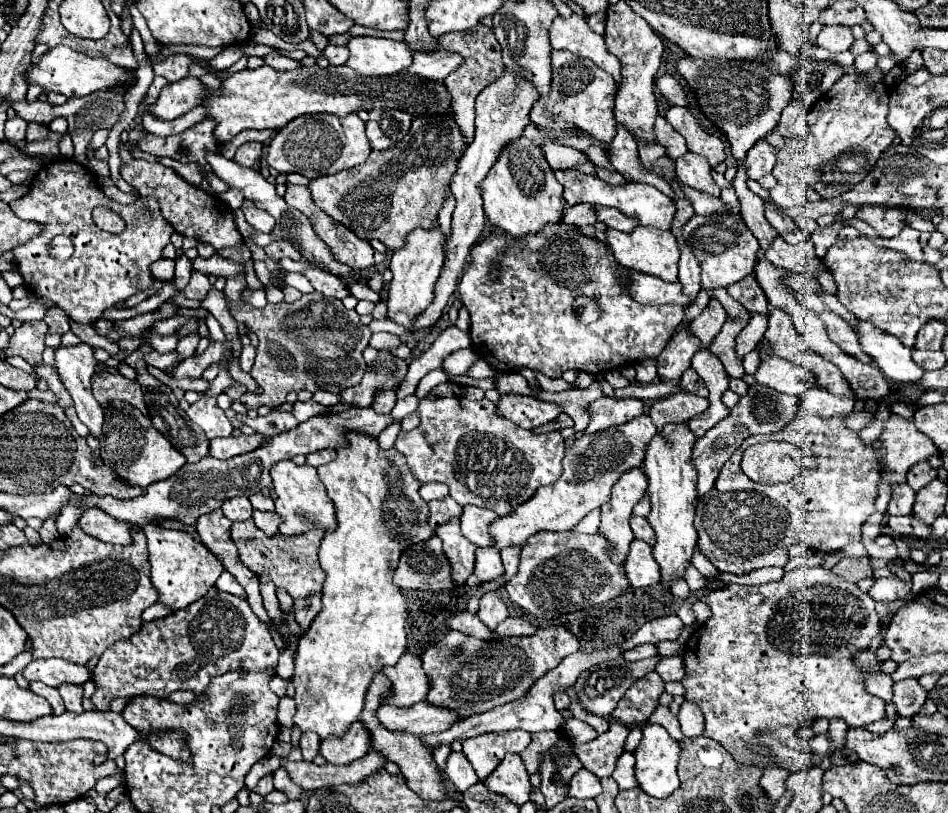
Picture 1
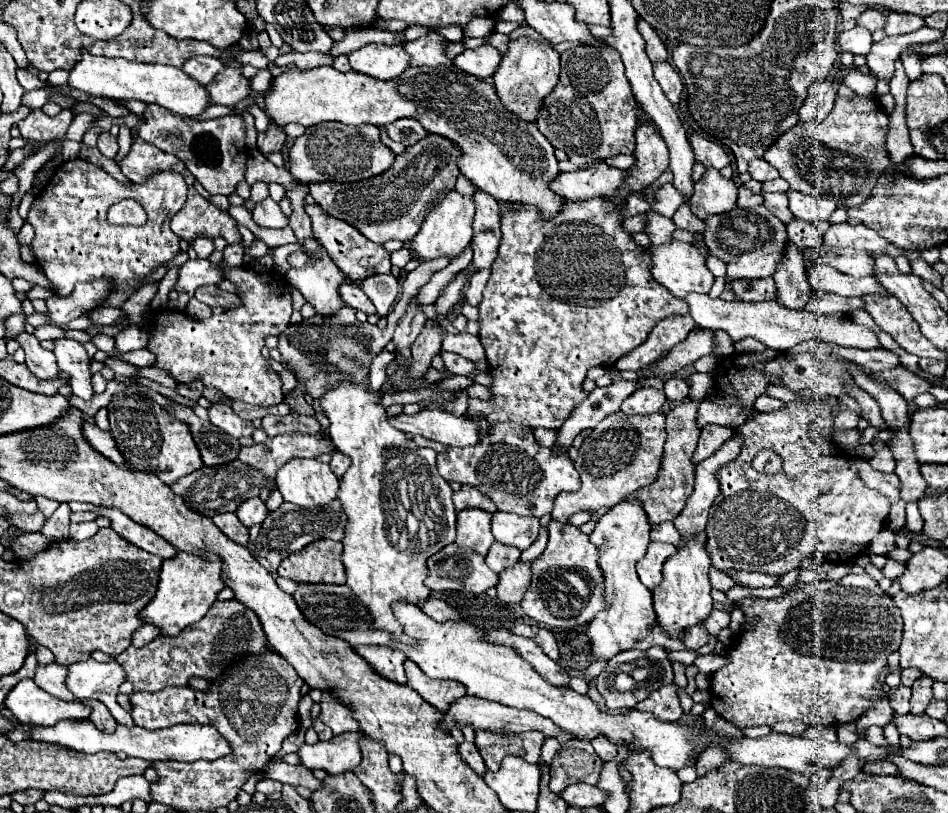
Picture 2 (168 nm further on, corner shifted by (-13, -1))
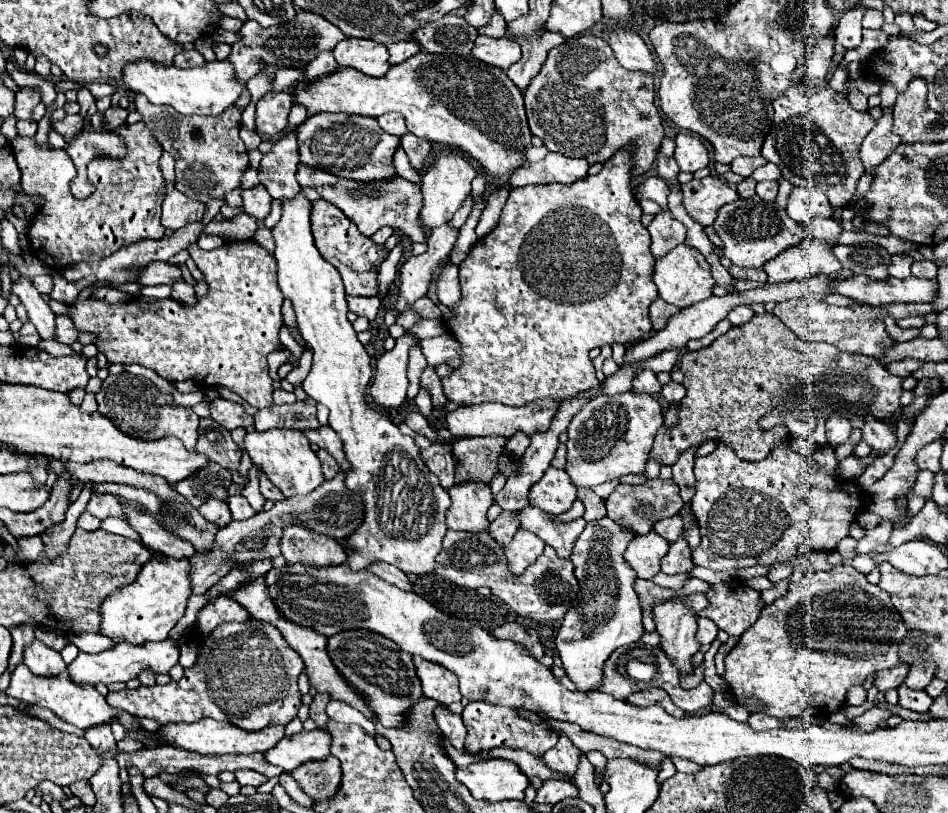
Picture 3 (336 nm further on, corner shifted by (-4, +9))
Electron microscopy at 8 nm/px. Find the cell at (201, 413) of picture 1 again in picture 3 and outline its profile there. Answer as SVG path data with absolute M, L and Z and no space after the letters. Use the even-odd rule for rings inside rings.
M217 398L211 402L211 418L227 430L233 430L239 426L247 428L253 424L253 416L249 416L239 402L231 402L223 398Z

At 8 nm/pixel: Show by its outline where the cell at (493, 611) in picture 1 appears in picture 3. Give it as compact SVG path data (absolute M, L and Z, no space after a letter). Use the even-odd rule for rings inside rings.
M519 528L515 538L505 546L505 558L509 560L509 570L513 574L521 574L531 562L535 562L545 550L545 542L525 530L525 528Z

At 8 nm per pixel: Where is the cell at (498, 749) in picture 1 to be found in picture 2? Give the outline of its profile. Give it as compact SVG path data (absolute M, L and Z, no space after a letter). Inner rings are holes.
M488 730L476 732L476 748L482 754L488 770L496 772L502 764L504 756L520 756L532 764L540 758L540 748L544 742L544 734L530 730L522 734L496 734Z

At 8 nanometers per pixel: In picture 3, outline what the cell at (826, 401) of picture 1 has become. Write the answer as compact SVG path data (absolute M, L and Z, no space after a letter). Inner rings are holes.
M833 414L831 418L827 418L827 440L829 440L829 448L837 448L841 444L845 444L849 440L849 434L853 430L851 422L841 416L841 414Z

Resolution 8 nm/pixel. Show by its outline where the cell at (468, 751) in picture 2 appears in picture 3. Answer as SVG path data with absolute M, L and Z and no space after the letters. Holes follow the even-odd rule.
M439 704L435 708L435 722L439 726L439 730L449 738L449 742L455 746L455 748L463 748L463 742L465 742L465 726L461 722L461 716L459 714L453 714L445 704Z

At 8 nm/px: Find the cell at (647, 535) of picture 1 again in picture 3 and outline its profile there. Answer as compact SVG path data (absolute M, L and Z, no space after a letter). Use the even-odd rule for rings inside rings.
M671 516L665 520L659 520L659 524L655 524L653 528L657 534L661 534L667 542L675 542L681 538L683 534L683 520L679 516Z

